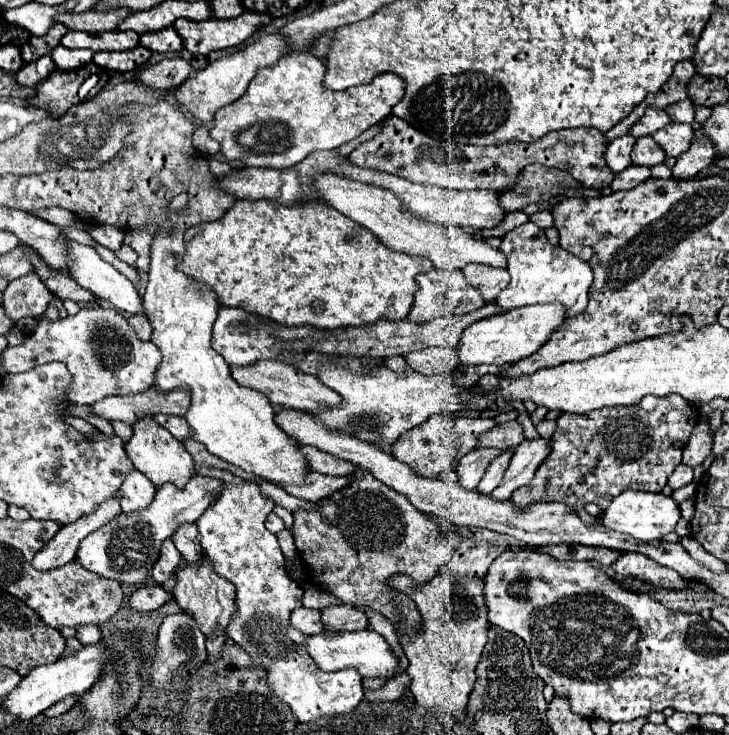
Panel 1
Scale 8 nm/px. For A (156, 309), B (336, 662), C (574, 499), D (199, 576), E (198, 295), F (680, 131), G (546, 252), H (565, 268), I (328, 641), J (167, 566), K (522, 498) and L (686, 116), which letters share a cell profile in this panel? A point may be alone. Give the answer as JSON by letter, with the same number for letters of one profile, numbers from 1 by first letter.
{"A":1,"B":2,"C":3,"D":4,"E":1,"F":5,"G":6,"H":6,"I":2,"J":7,"K":3,"L":8}

